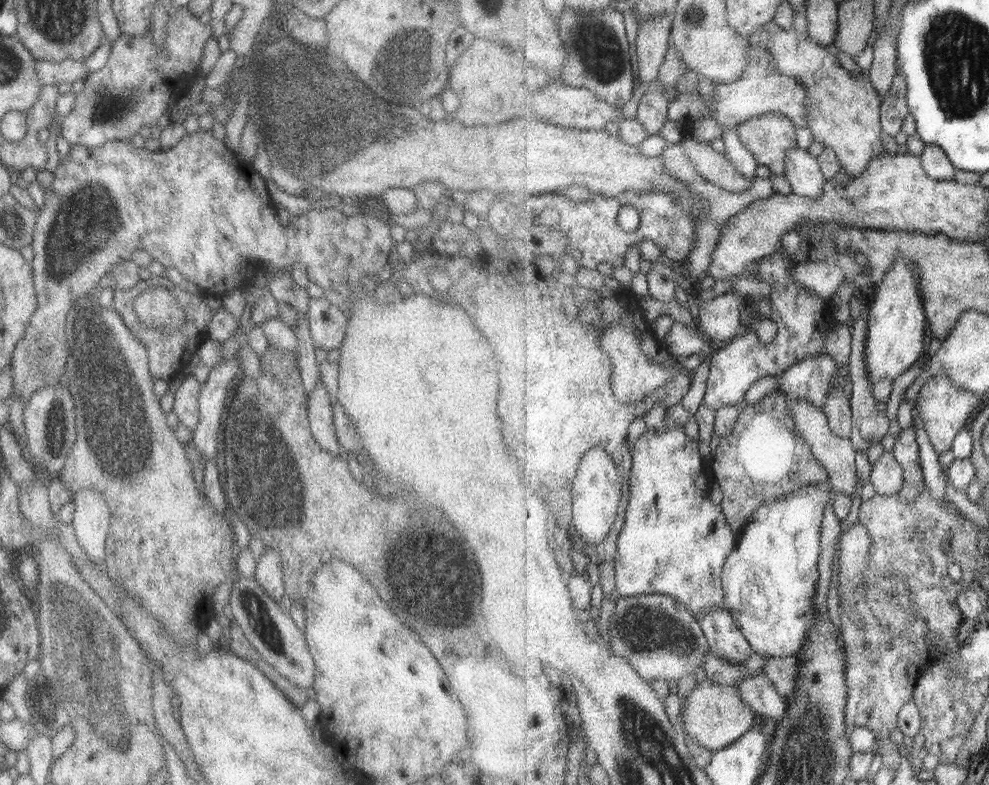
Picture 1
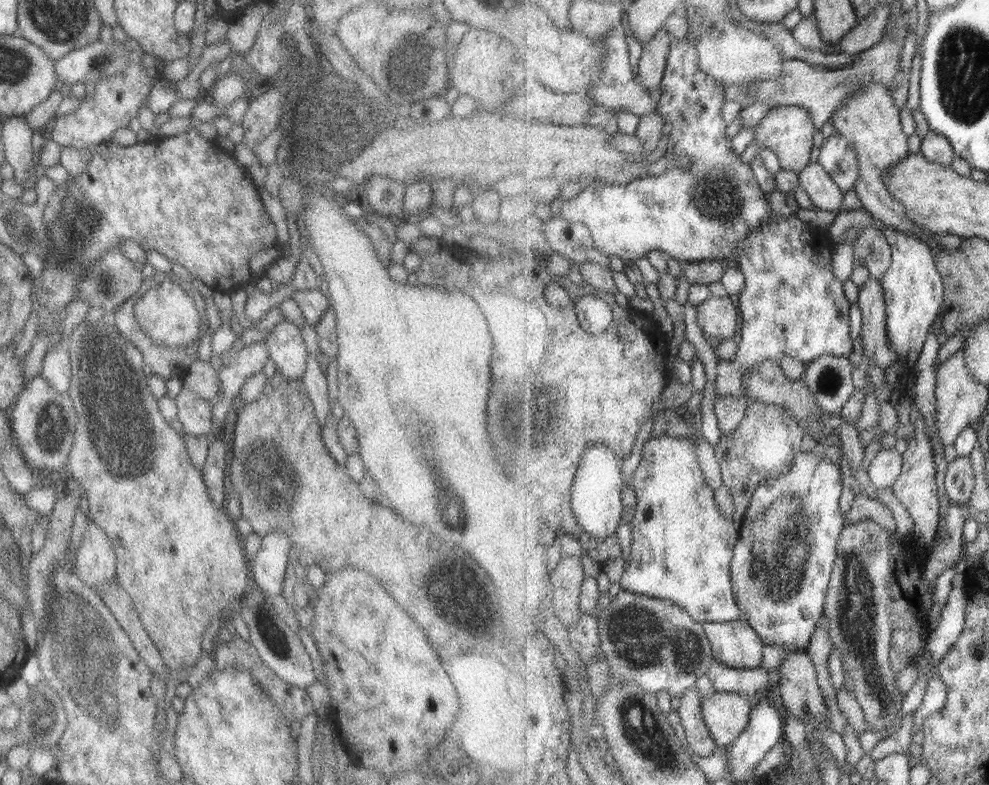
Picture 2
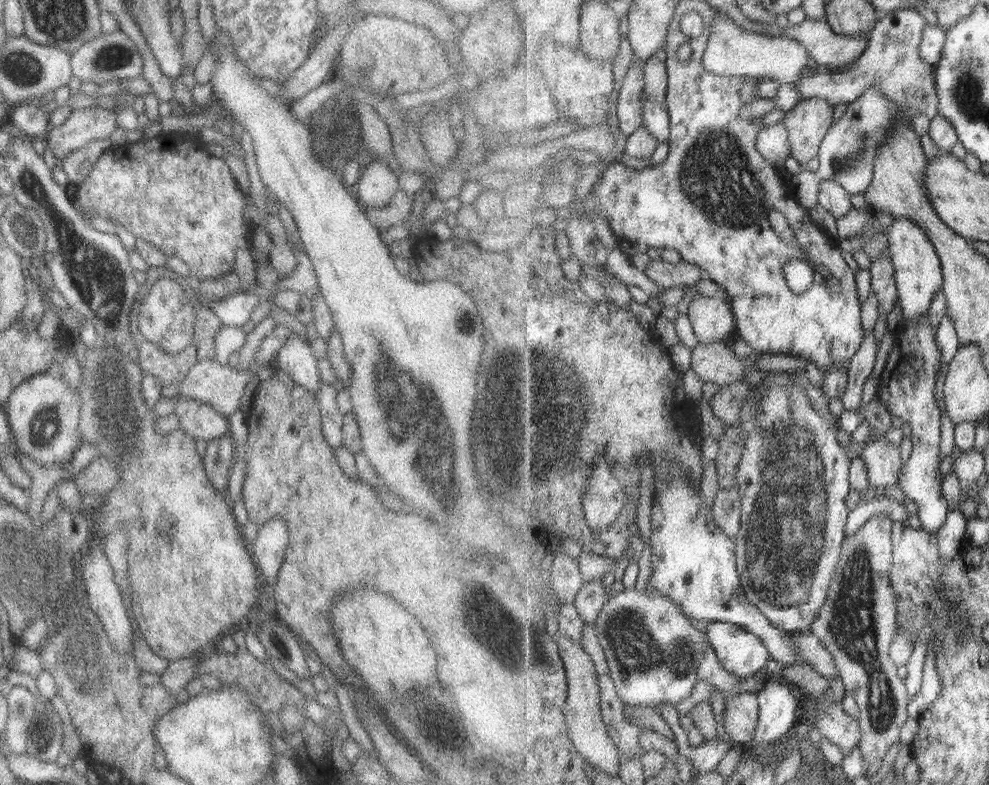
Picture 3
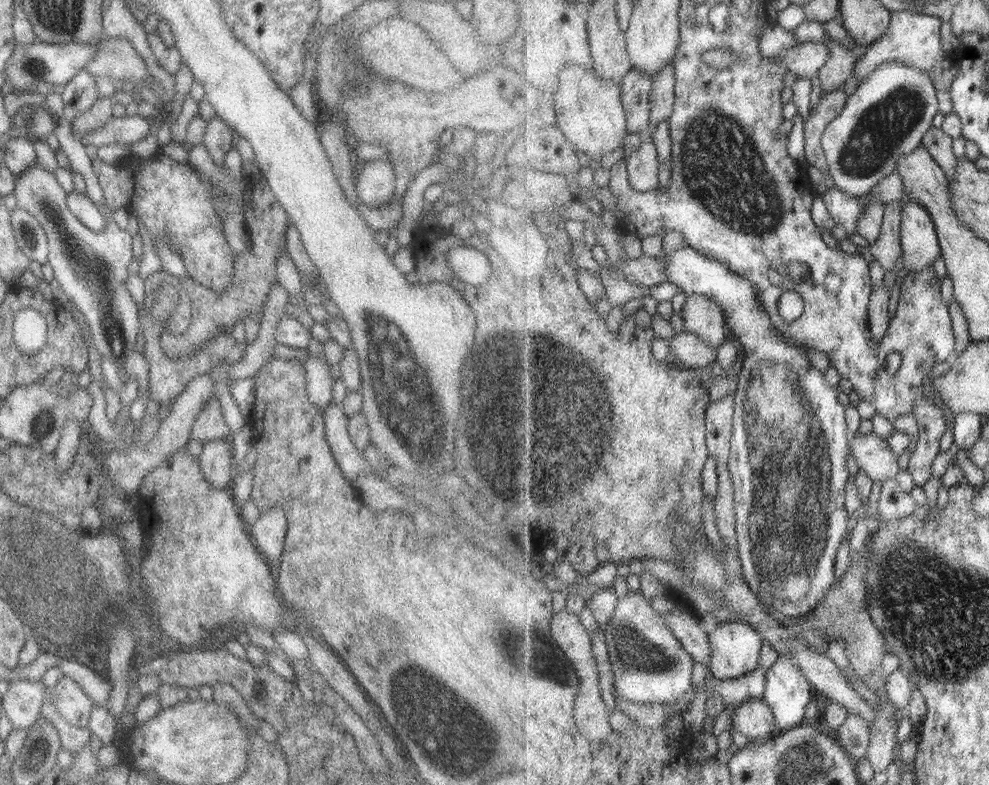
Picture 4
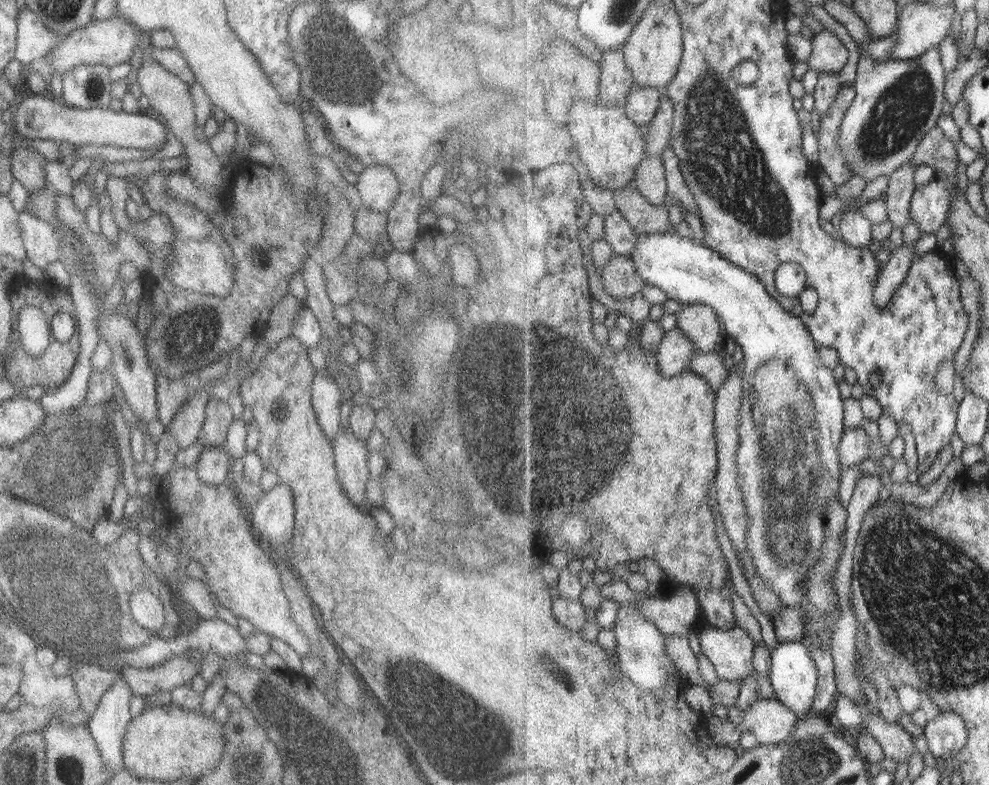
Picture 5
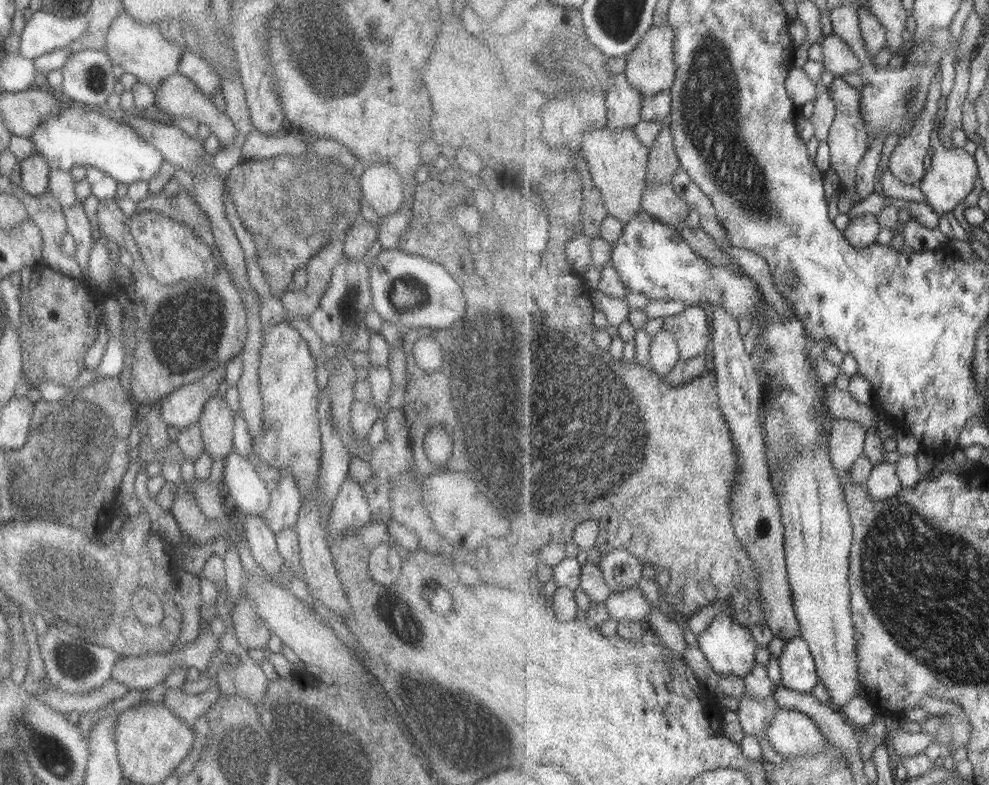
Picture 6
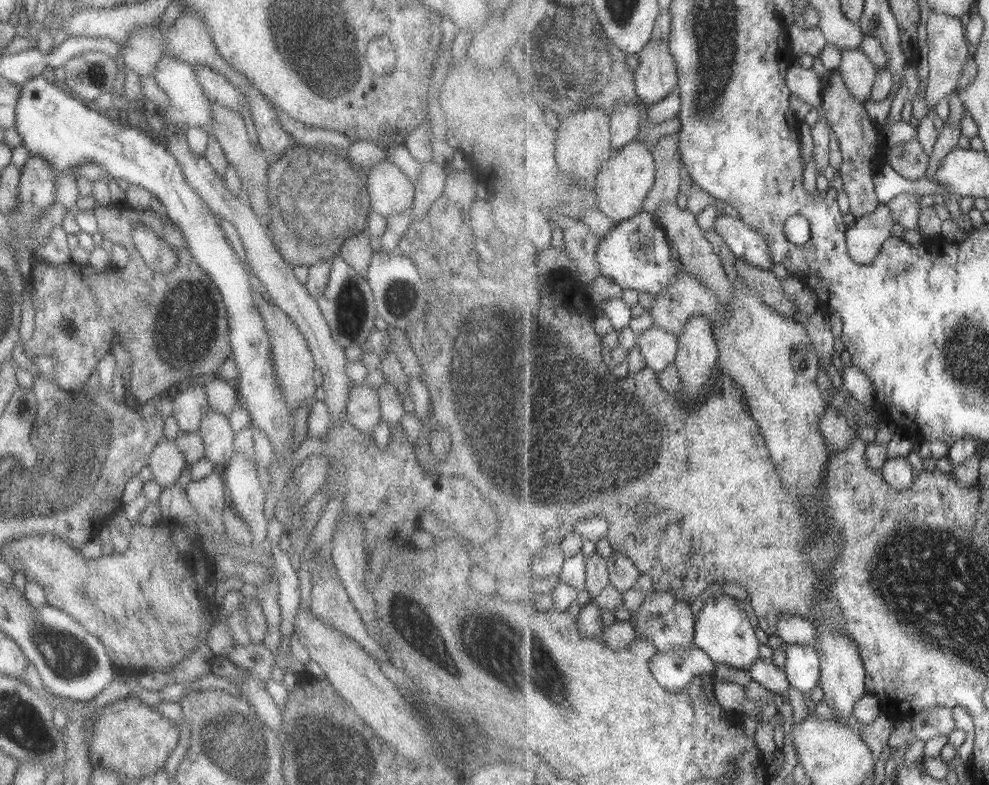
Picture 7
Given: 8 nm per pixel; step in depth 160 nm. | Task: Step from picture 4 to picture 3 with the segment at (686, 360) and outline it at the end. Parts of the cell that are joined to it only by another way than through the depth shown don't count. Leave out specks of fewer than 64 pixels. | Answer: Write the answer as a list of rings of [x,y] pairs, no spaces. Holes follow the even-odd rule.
[[[724,341],[700,342],[691,351],[691,368],[703,382],[715,382],[720,387],[747,380],[747,369],[755,366],[753,357],[740,357]]]

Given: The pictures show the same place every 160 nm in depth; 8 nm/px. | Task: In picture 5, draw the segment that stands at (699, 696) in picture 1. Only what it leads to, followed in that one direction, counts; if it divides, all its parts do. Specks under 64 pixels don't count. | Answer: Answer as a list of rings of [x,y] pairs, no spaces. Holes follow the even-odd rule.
[[[774,698],[757,700],[745,711],[739,725],[744,732],[752,733],[759,744],[781,744],[798,729],[799,717]]]

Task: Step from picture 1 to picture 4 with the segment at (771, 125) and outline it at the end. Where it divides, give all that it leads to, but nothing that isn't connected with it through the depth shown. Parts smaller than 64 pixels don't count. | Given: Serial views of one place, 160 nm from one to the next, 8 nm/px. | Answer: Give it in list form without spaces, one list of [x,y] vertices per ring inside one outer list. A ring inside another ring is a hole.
[[[843,90],[821,96],[816,107],[810,112],[810,117],[804,122],[804,151],[808,164],[820,171],[829,170],[830,160],[823,151],[822,136],[831,123],[838,118],[849,97]]]

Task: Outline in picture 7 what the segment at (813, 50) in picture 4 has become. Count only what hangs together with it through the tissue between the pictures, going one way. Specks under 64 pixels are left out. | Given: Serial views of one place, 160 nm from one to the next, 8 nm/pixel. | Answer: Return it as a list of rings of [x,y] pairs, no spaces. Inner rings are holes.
[[[842,49],[842,61],[836,70],[842,75],[849,92],[865,104],[871,101],[871,90],[877,78],[877,66],[867,56],[867,53],[859,49]]]

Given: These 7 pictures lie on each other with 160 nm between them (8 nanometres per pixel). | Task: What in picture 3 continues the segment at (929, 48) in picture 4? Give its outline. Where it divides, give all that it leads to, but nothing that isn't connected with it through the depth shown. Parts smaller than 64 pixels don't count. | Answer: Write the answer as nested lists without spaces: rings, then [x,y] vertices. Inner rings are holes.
[[[899,9],[895,13],[886,13],[878,20],[878,24],[870,32],[870,39],[867,50],[848,66],[847,72],[831,72],[826,66],[817,65],[816,70],[811,67],[803,69],[803,78],[797,84],[797,91],[803,101],[810,99],[825,99],[831,102],[831,107],[845,102],[846,105],[861,99],[861,96],[869,89],[873,89],[876,83],[881,84],[883,95],[893,102],[899,102],[901,107],[911,107],[917,109],[921,115],[925,115],[929,121],[938,115],[939,91],[937,91],[937,81],[935,81],[935,62],[923,60],[920,53],[921,39],[924,35],[924,28],[929,25],[927,20],[916,12],[915,9]]]

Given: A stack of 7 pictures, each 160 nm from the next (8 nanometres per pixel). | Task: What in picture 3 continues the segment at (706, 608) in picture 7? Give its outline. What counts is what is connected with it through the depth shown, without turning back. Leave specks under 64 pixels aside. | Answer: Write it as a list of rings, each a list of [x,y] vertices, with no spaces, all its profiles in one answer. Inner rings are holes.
[[[711,622],[706,627],[706,635],[723,666],[742,679],[764,673],[768,662],[772,659],[772,654],[763,640],[741,626],[729,622]]]

